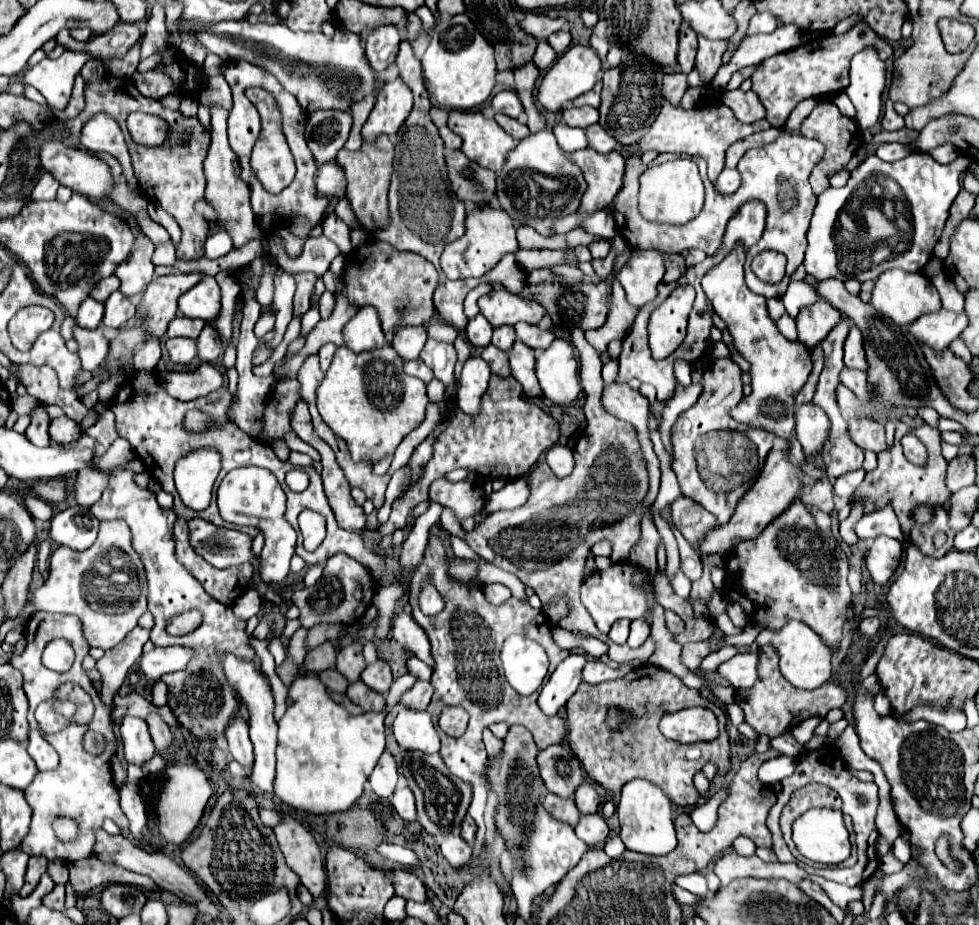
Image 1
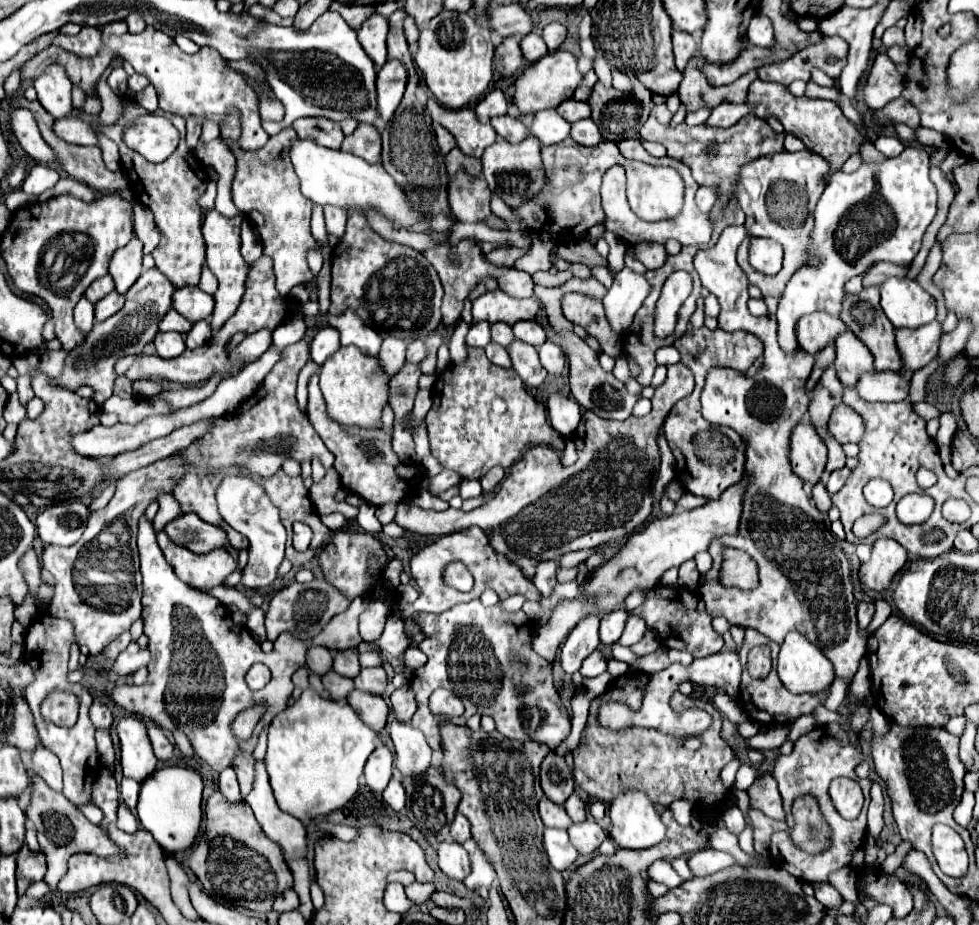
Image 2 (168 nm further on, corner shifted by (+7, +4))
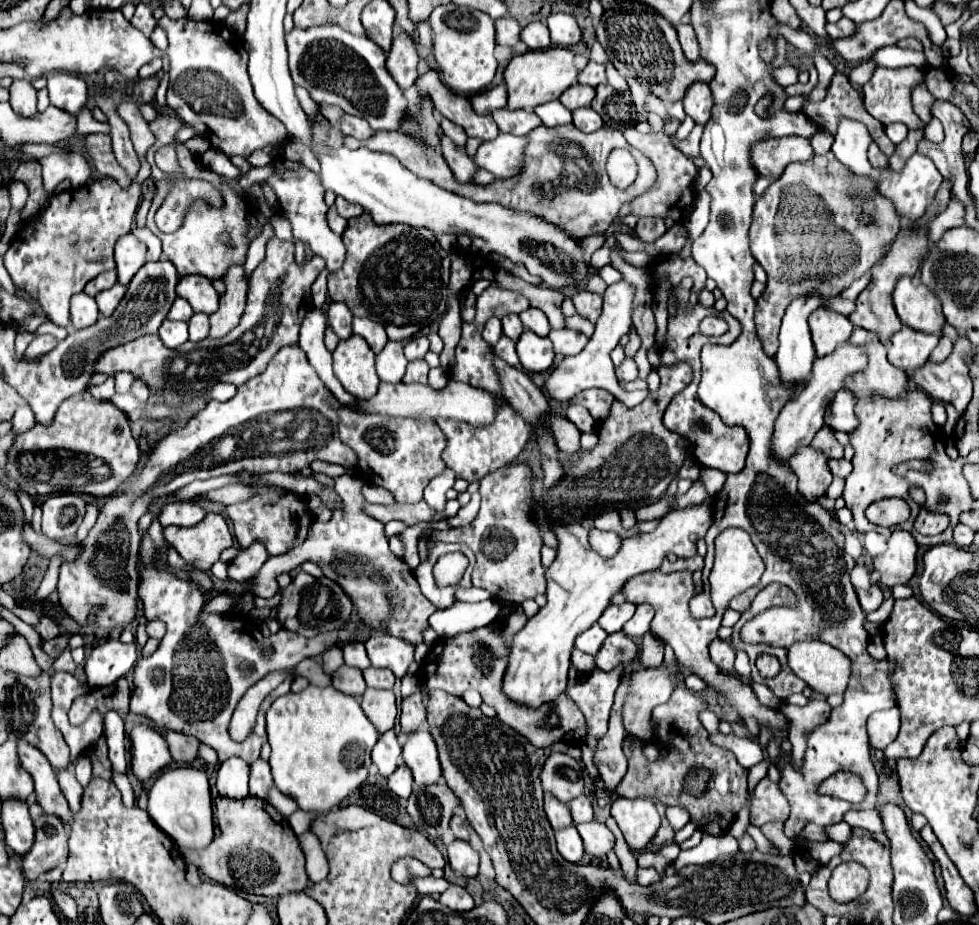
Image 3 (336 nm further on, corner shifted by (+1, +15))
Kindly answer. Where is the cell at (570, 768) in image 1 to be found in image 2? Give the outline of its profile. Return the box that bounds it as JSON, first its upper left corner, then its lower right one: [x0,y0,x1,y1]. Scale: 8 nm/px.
[541,752,575,804]

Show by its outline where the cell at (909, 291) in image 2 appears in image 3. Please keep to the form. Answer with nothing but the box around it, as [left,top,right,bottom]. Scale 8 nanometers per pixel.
[893,277,945,337]

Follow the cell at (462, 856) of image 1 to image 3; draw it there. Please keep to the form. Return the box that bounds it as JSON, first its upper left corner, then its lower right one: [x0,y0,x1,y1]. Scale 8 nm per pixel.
[447,839,479,877]

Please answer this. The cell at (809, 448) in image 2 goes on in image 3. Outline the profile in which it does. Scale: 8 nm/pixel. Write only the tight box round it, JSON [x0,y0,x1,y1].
[789,447,833,501]

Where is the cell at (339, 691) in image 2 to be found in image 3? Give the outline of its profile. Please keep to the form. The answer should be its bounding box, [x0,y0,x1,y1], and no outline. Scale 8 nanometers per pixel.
[333,665,367,697]

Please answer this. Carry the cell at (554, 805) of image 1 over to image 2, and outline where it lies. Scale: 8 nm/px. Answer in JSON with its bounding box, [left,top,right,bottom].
[539,796,573,830]

